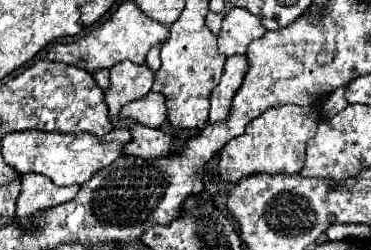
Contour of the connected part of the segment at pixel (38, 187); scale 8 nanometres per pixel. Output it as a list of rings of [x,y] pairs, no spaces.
[[[22,175],[22,191],[18,197],[18,217],[16,217],[18,225],[22,227],[22,231],[32,231],[36,213],[74,199],[78,191],[80,185],[58,187],[42,175]]]

